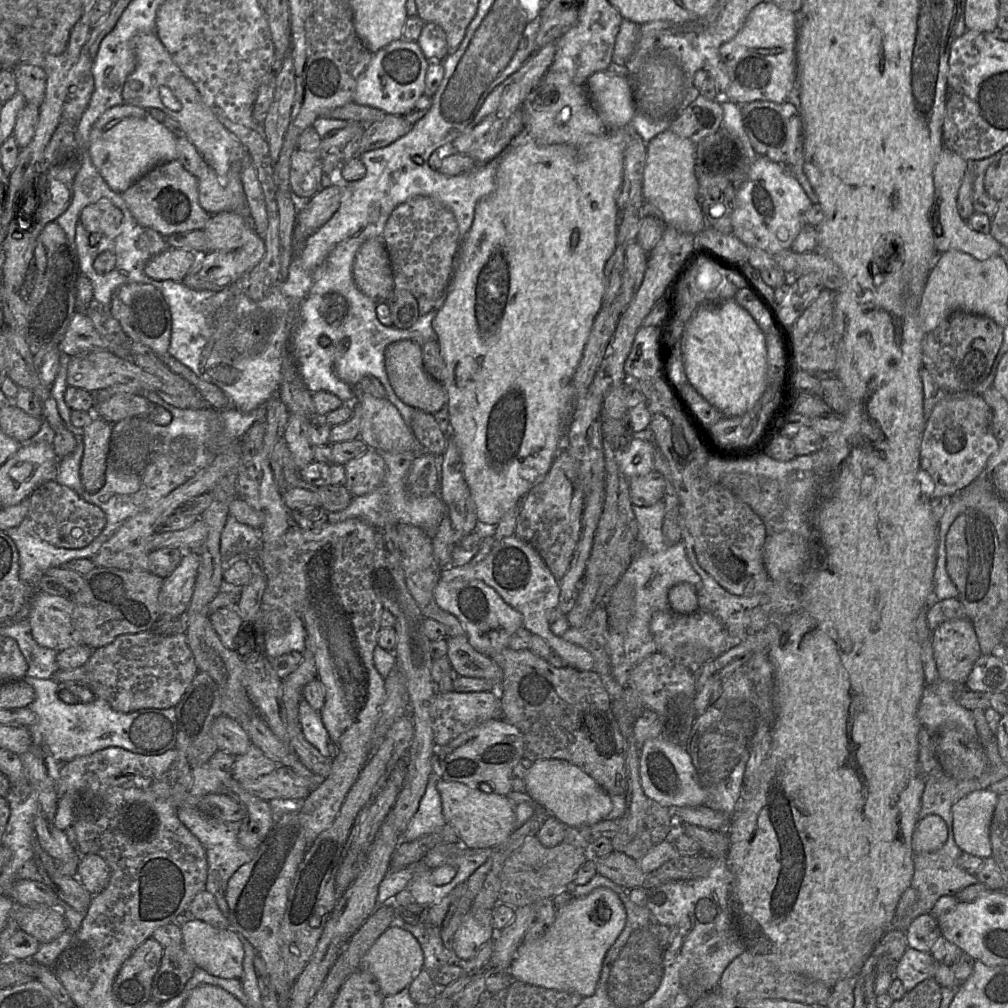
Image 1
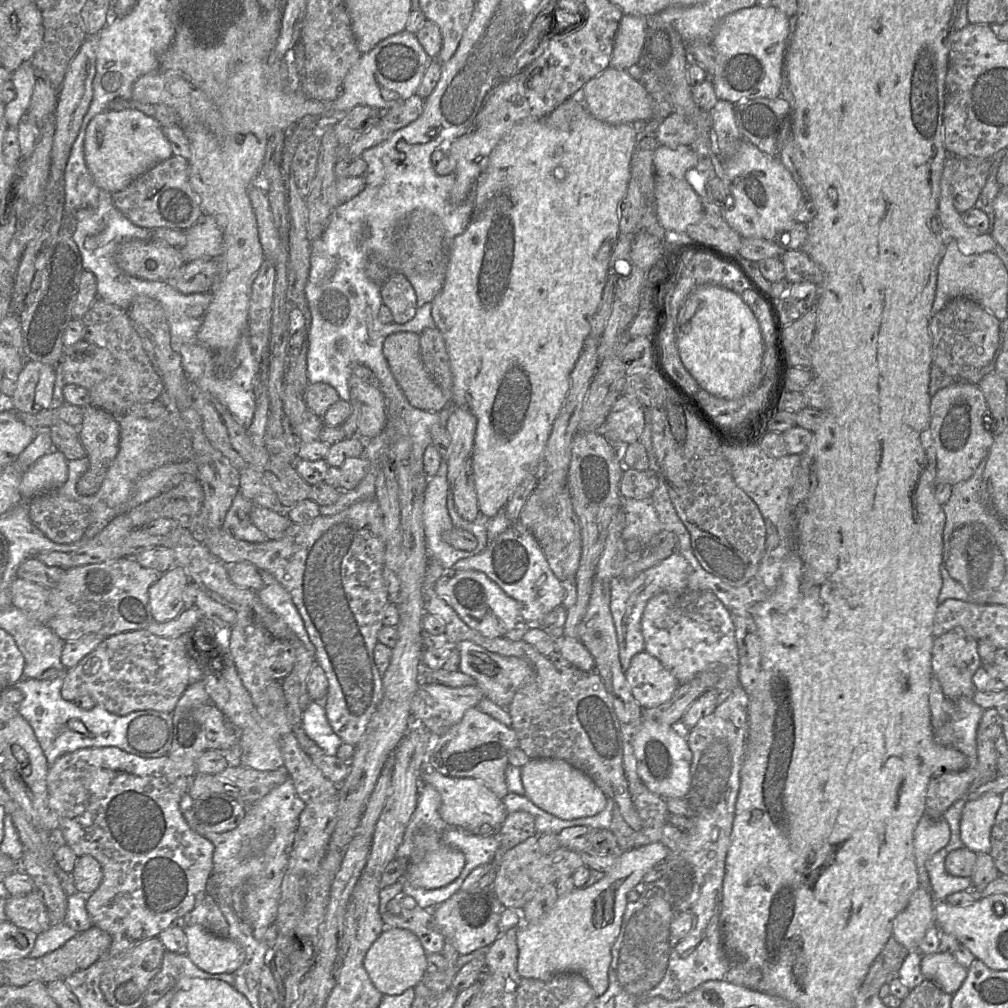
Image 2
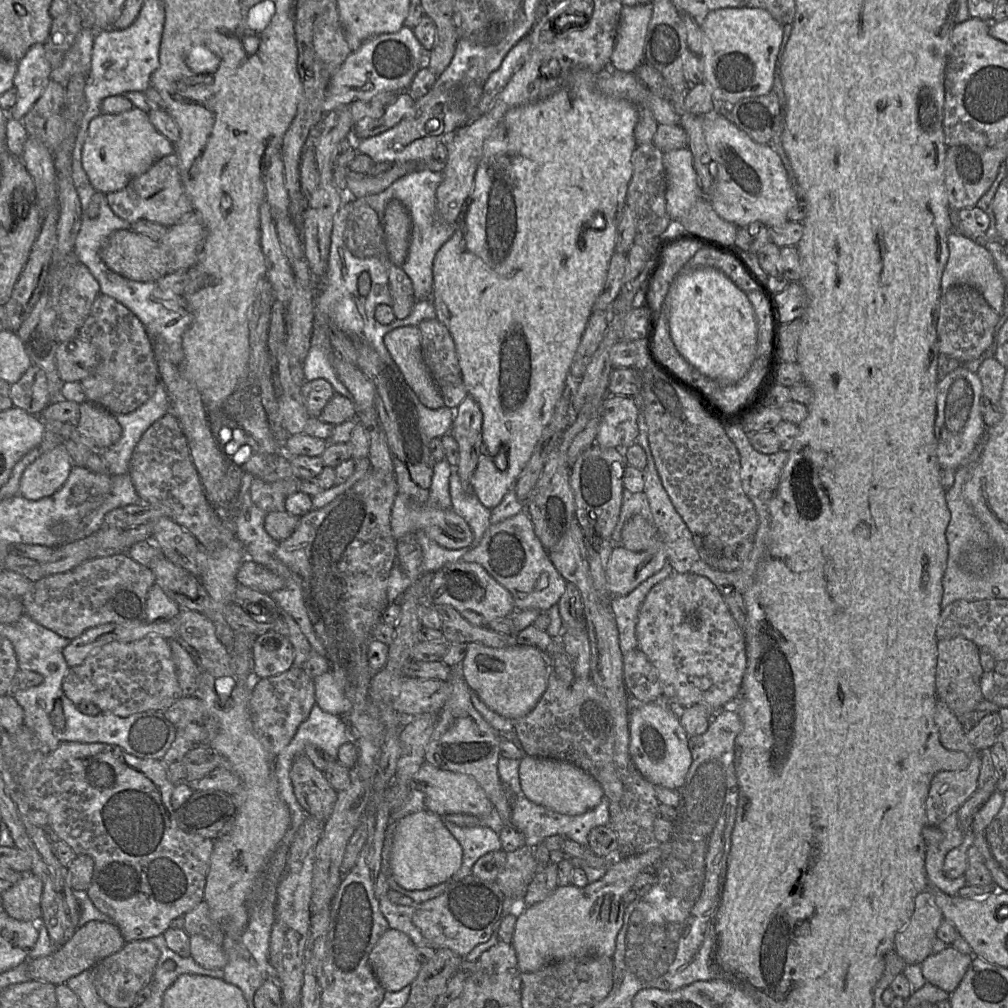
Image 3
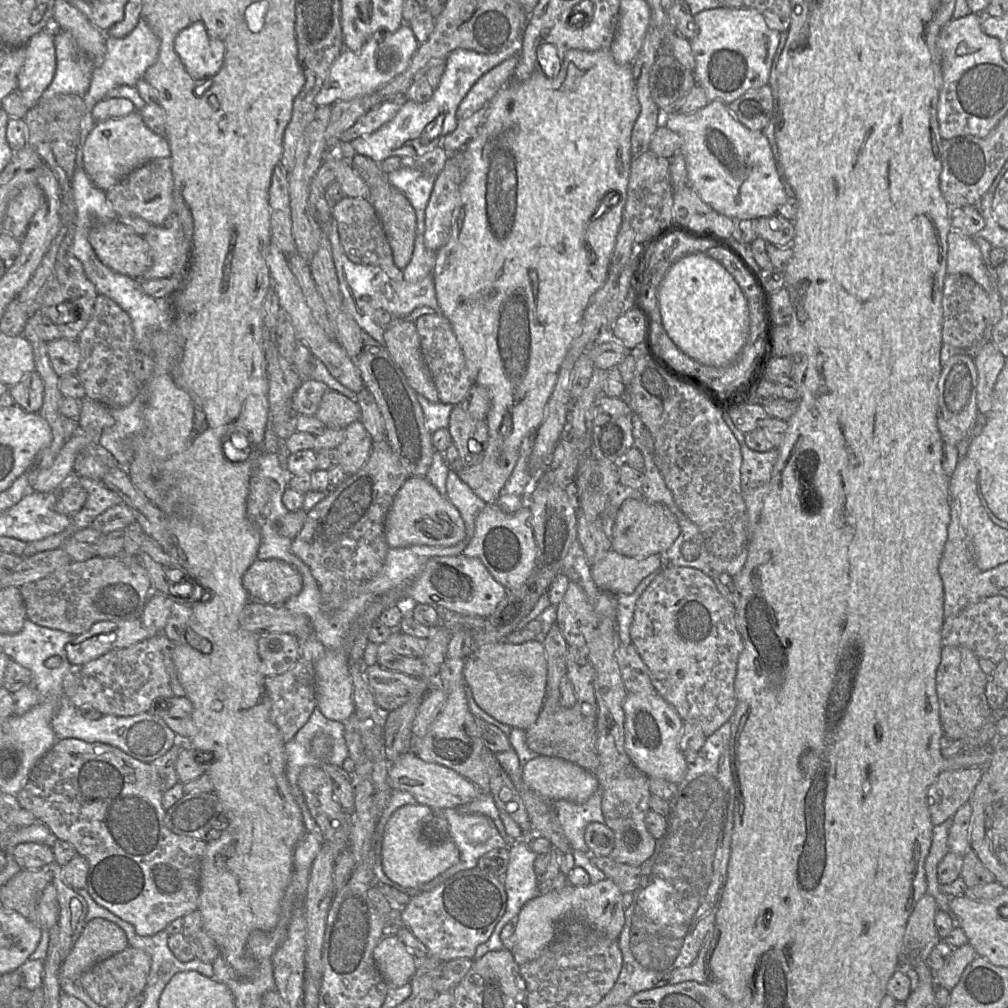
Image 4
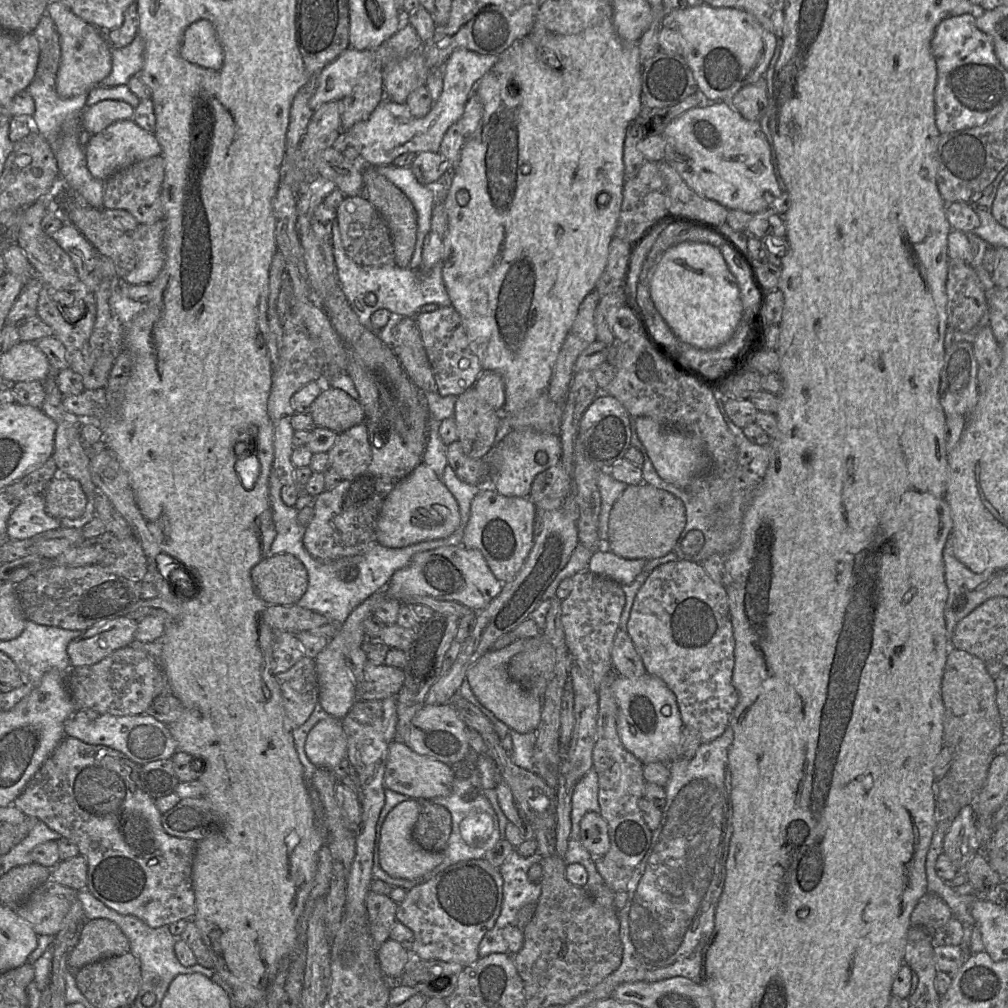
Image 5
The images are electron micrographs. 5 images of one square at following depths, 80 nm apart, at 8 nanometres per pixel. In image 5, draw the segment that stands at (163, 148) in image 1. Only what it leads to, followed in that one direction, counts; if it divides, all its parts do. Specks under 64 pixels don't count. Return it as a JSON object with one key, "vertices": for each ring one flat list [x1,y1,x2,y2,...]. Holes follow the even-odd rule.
{"vertices":[[133,119,109,125,102,132,91,135,85,145,87,168,94,178,103,182,115,172,161,153,161,146,155,135,141,128]]}

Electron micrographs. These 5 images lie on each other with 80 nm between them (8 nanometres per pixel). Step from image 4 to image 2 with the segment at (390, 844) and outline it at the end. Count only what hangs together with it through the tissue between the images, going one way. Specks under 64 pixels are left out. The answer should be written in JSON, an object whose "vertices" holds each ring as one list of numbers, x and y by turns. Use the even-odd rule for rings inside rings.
{"vertices":[[424,828,415,836,406,878,416,887,440,888,455,880,464,865,462,851,444,844,433,829]]}

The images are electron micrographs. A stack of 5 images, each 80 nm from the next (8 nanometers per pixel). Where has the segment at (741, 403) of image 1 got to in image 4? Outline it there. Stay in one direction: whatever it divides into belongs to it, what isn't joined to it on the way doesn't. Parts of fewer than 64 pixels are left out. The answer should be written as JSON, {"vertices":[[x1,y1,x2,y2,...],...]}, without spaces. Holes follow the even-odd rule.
{"vertices":[[705,252,673,261,660,285,658,303,668,336,683,353,701,364,727,366,746,343,750,325,747,298,725,267]]}

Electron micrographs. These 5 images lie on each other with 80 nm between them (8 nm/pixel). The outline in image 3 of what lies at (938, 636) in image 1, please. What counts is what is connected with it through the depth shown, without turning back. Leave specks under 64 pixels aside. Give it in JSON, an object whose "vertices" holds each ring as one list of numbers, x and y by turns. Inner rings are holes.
{"vertices":[[963,636,937,640,936,693,937,698,947,704,959,722,967,729,973,728,974,710,984,700,980,680,983,669,980,664,979,648]]}

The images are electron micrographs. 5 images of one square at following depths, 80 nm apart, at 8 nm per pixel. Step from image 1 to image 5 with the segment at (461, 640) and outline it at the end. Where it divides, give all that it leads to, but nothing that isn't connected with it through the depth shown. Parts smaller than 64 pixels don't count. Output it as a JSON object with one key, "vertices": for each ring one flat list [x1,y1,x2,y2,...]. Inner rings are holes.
{"vertices":[[518,639,504,648,486,651,467,670,465,676,478,701,511,730,522,734,534,732,537,729,542,698,529,687,513,680,508,674,507,666,513,656,526,649,527,642,528,639]]}

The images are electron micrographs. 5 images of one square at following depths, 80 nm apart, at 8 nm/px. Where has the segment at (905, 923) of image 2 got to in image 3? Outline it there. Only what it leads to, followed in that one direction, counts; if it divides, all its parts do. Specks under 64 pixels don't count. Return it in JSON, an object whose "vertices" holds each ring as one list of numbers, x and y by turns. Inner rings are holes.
{"vertices":[[923,891,914,901,913,912,894,938,894,950,905,964,919,964,928,957,932,940,943,920,933,896]]}

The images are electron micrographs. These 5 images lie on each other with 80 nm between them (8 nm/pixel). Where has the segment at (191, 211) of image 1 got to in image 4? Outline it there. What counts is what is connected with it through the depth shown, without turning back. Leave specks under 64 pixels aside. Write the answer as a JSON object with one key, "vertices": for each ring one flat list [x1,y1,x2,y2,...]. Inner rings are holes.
{"vertices":[[170,157,158,158,129,173,106,191,106,198,117,215,136,215,151,225,160,225,174,210,173,185]]}

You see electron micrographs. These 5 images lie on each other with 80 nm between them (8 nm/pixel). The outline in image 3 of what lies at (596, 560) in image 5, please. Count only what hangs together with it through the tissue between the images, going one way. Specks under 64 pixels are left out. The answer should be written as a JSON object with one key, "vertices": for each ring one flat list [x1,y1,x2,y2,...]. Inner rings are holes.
{"vertices":[[658,538,648,549,632,552,613,546,606,566,608,591,611,596,627,595,647,578,663,568,667,561,664,542]]}

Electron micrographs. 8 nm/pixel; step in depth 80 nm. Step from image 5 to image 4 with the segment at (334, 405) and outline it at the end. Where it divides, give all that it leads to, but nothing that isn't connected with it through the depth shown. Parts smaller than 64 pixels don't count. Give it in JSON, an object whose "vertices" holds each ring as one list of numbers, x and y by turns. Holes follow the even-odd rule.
{"vertices":[[328,389,322,396,321,402,315,416,330,429,345,429,349,424,360,419,360,408,357,402,349,399,343,394]]}

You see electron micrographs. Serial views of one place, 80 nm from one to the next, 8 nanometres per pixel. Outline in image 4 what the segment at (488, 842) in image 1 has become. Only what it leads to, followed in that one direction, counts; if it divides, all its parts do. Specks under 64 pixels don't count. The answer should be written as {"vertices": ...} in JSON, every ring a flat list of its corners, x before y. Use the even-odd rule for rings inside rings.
{"vertices":[[412,751,401,754,395,762,389,765,388,779,393,789,409,792,418,803,432,810,466,805,479,795,475,784,455,770,437,763,426,762]]}

